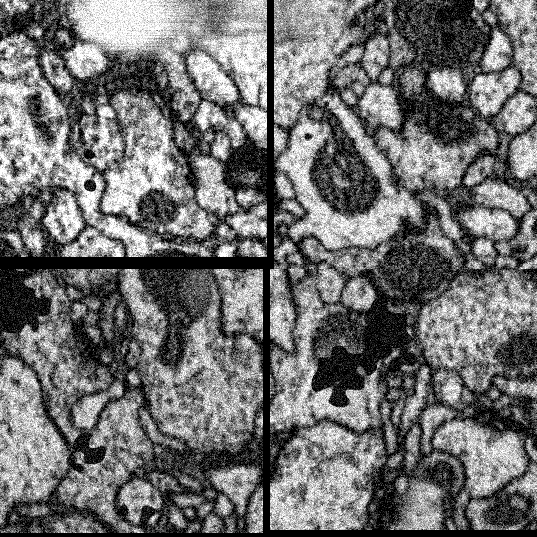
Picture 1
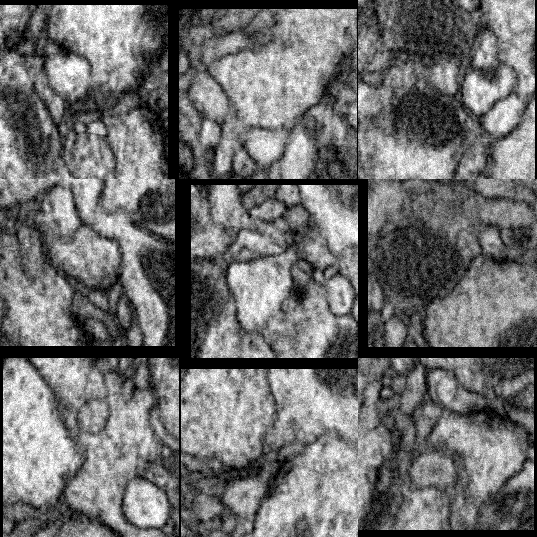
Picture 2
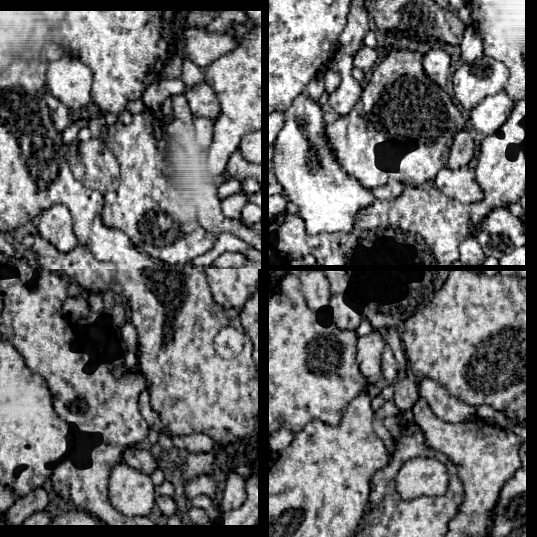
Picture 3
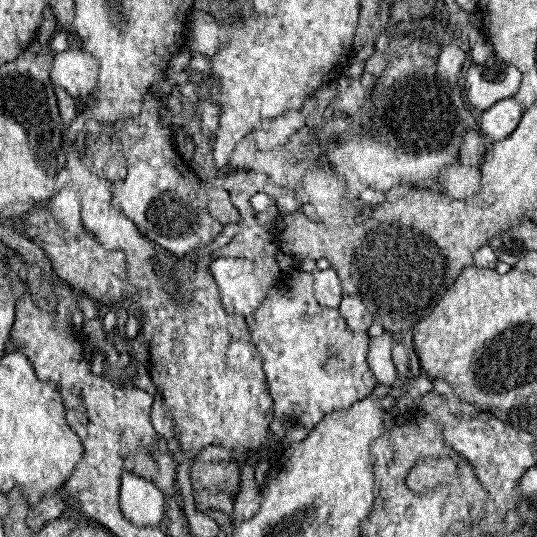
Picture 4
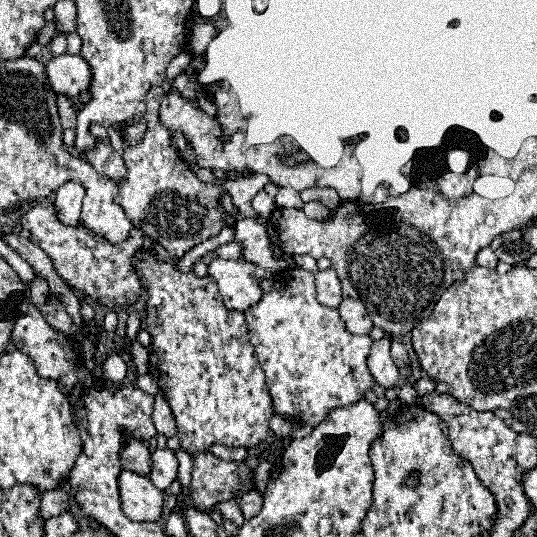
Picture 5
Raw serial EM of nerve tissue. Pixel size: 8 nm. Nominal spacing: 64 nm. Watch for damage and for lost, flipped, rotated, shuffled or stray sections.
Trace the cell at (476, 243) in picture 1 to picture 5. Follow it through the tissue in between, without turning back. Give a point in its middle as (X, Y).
(486, 258)

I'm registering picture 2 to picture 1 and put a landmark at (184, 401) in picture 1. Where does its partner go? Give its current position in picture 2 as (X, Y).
(192, 416)

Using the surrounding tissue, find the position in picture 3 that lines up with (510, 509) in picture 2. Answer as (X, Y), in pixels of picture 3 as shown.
(502, 519)

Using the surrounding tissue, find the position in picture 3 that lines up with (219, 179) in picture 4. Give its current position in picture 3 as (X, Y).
(211, 189)

